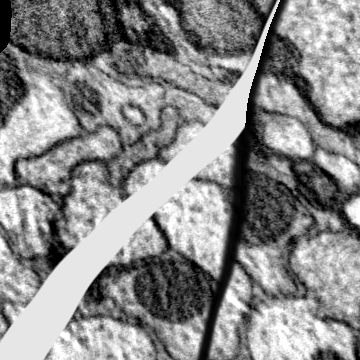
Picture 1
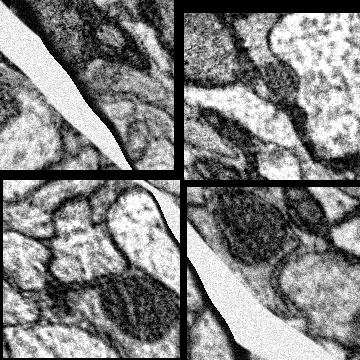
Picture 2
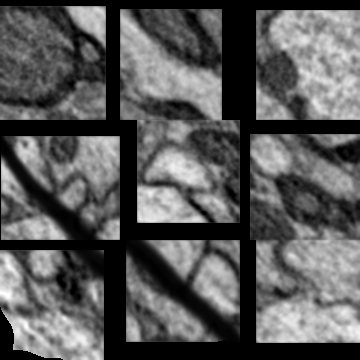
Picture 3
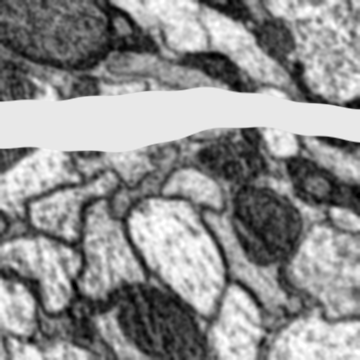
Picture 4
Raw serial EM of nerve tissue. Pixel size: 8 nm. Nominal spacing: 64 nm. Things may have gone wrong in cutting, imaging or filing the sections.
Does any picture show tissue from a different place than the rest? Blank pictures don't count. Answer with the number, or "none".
none

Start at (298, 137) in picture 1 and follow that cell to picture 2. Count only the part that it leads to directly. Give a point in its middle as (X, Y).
(274, 164)

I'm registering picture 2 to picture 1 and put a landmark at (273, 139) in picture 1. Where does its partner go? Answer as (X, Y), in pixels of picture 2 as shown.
(269, 170)

